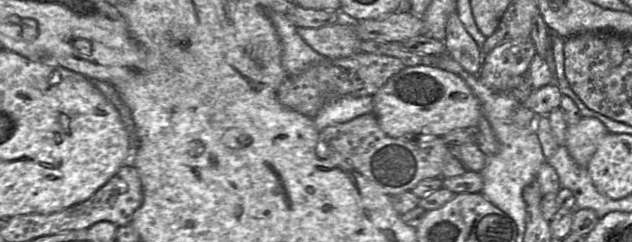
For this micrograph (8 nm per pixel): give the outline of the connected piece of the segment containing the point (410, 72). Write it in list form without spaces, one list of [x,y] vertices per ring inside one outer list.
[[[438,66],[404,67],[373,95],[373,104],[373,113],[381,129],[391,137],[442,137],[457,129],[472,128],[483,116],[481,104],[467,83],[457,74]]]

